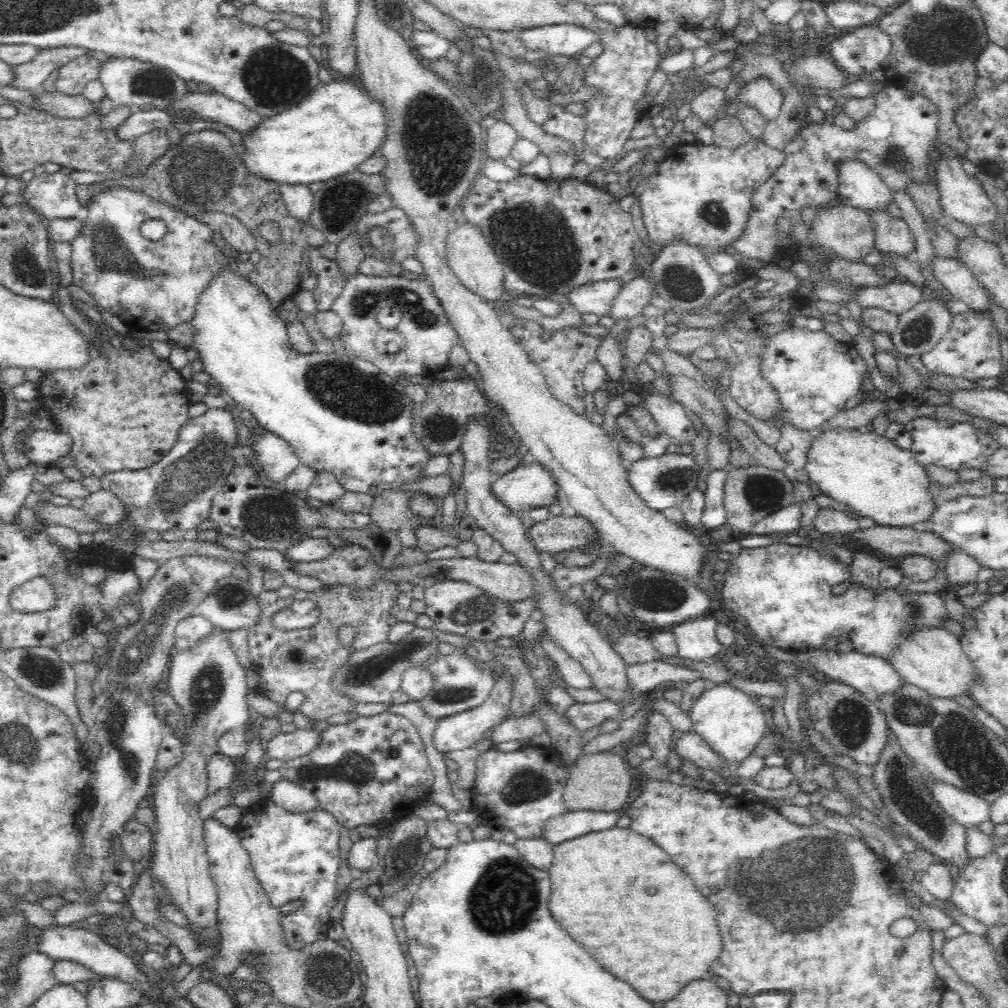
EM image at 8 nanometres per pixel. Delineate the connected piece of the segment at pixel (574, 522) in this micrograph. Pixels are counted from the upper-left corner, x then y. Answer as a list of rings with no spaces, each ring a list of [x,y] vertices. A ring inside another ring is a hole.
[[[578,515],[568,517],[551,516],[544,522],[537,522],[524,530],[534,549],[540,553],[565,552],[580,548],[590,540],[600,539],[596,529]]]

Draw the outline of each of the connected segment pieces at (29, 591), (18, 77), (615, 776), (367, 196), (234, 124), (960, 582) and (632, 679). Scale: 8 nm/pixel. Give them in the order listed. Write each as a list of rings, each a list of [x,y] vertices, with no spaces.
[[[30,579],[26,584],[13,590],[10,604],[14,610],[23,612],[48,610],[56,602],[54,591],[46,579]]]
[[[78,46],[42,49],[30,62],[10,65],[14,79],[12,85],[8,86],[19,91],[39,90],[52,70],[68,64],[73,58],[88,55],[88,51],[87,48]]]
[[[610,751],[586,752],[580,755],[569,767],[563,799],[570,811],[621,812],[628,802],[631,768],[619,755]]]
[[[359,169],[323,181],[320,190],[313,192],[309,222],[322,231],[328,242],[337,245],[340,240],[346,238],[346,235],[355,231],[359,220],[368,214],[369,202],[387,193],[387,182],[388,177],[381,173],[364,174]]]
[[[200,91],[194,94],[188,92],[188,96],[174,102],[173,107],[191,110],[201,119],[223,123],[242,136],[249,135],[263,121],[261,114],[216,92],[211,94],[203,94]]]
[[[958,547],[949,552],[945,562],[944,575],[948,578],[948,584],[951,584],[951,589],[976,582],[979,571],[982,568],[978,561],[972,558],[965,550]]]
[[[659,660],[629,665],[626,669],[626,676],[631,688],[642,693],[648,692],[648,694],[656,689],[660,682],[667,680],[686,683],[703,680],[699,671],[676,667]]]

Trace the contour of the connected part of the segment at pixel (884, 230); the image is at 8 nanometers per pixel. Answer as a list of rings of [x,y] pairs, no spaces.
[[[870,211],[871,222],[875,228],[874,244],[881,253],[912,255],[915,241],[908,224],[904,220],[893,218],[886,211]]]

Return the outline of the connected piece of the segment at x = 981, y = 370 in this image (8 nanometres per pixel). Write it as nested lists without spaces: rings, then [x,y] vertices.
[[[969,309],[954,314],[940,342],[934,348],[920,354],[919,359],[930,373],[962,377],[977,381],[981,378],[1001,376],[1002,355],[1000,355],[1001,335],[992,316]]]

